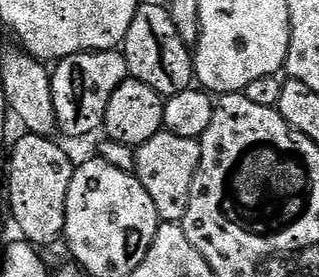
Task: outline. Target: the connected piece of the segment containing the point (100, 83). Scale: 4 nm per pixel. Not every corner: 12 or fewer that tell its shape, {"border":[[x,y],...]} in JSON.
{"border":[[120,50],[84,51],[51,71],[57,130],[102,130],[130,78]]}

